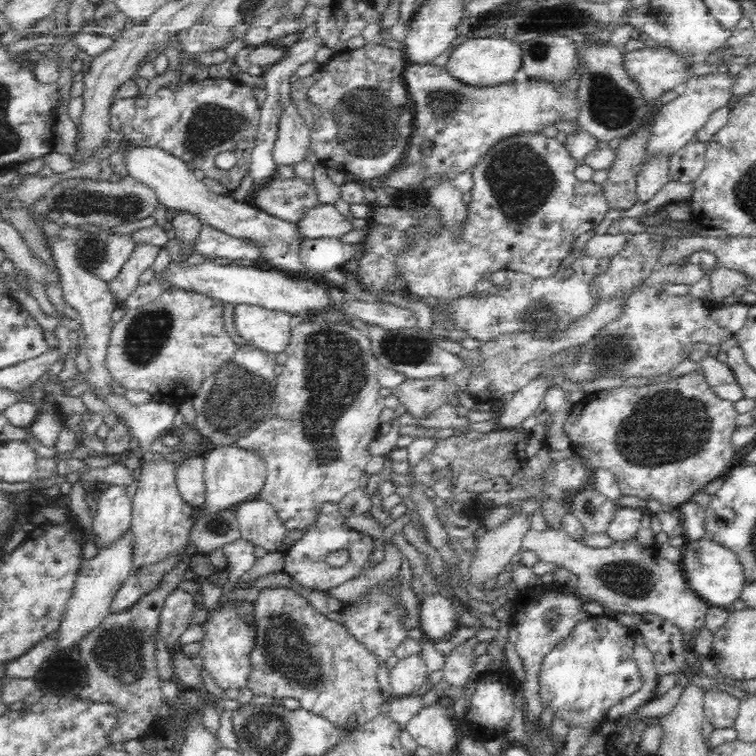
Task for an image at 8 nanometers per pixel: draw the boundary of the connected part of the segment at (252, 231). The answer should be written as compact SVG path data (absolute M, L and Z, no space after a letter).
M130 146L130 153L125 160L128 173L143 180L154 190L161 203L166 208L174 210L186 210L196 215L202 225L208 225L222 231L234 238L246 241L258 249L256 262L267 262L276 271L288 275L294 279L306 279L316 285L328 287L342 286L346 284L346 269L344 265L334 266L328 270L312 270L306 266L301 258L301 246L306 237L297 224L278 218L274 214L260 210L248 200L236 201L230 195L230 191L217 188L208 182L198 180L190 171L186 163L175 158L172 154L152 147Z

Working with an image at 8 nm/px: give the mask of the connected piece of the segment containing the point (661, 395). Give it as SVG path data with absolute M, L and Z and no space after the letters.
M690 373L665 383L654 383L642 388L614 388L598 392L575 409L564 422L570 438L571 450L589 459L592 468L609 470L624 496L644 500L656 499L664 507L687 502L715 478L722 477L732 466L736 449L731 436L737 430L738 412L734 404L717 398L706 383L704 373Z

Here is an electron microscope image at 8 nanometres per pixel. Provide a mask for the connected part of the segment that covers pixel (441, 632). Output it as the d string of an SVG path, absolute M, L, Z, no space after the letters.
M443 591L426 597L420 607L419 617L420 628L431 640L449 637L459 625L454 603Z

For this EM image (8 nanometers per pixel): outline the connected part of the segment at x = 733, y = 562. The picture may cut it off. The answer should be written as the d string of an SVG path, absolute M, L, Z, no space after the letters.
M708 535L700 538L684 536L679 564L686 584L710 605L724 607L738 599L744 584L743 566L737 554L726 546L714 542Z

